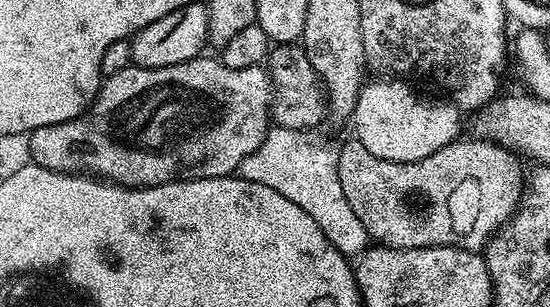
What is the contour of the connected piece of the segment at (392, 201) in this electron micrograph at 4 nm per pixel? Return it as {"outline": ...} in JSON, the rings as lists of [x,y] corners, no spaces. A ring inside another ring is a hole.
{"outline":[[[349,137],[345,144],[340,144],[337,153],[337,172],[339,173],[339,185],[343,185],[343,197],[347,197],[347,205],[355,212],[355,217],[363,221],[363,229],[369,234],[370,240],[386,247],[462,247],[465,251],[480,252],[490,238],[497,234],[506,223],[512,219],[517,208],[521,206],[521,196],[527,187],[526,172],[521,172],[522,160],[514,152],[497,146],[476,137],[458,138],[447,144],[443,149],[431,153],[431,157],[423,157],[419,161],[387,161],[383,157],[375,157],[367,145],[363,145],[356,137]]]}

